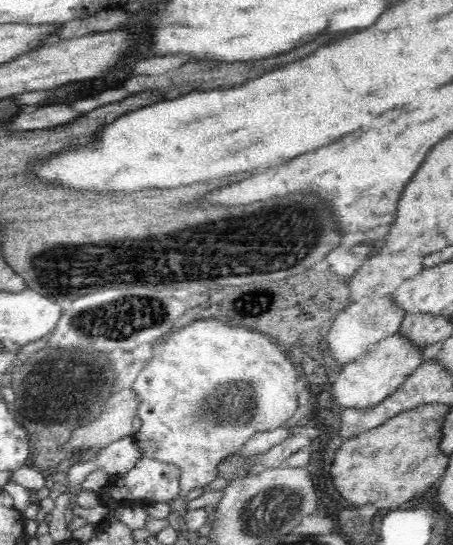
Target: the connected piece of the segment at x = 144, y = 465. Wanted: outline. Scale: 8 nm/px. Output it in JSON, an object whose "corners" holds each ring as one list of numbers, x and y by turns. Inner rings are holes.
{"corners":[[140,458,120,479,110,481,110,485,98,495,100,504,108,505,112,499,118,499,122,505,122,499,138,501,138,505,144,503,170,503,180,493,180,468,176,464,166,463,157,459]]}

